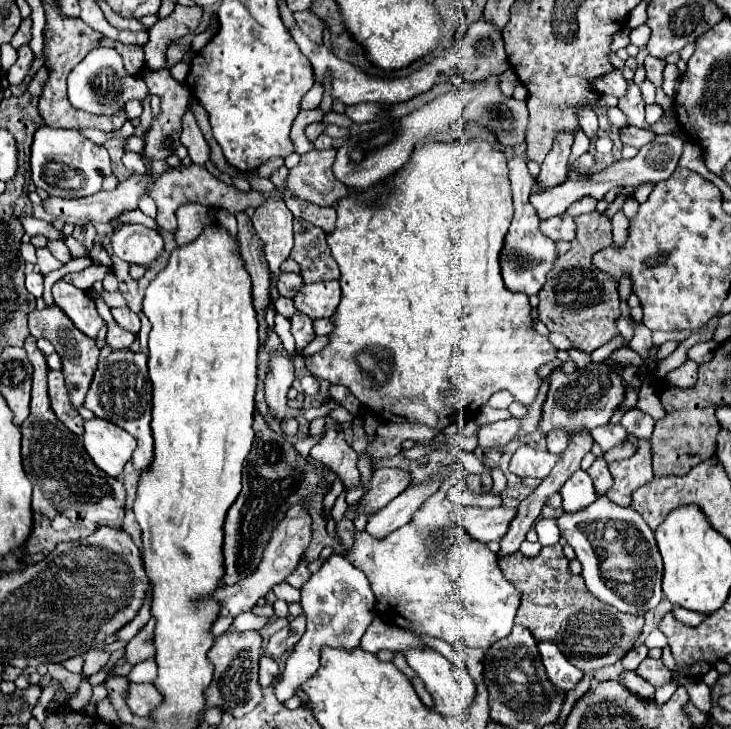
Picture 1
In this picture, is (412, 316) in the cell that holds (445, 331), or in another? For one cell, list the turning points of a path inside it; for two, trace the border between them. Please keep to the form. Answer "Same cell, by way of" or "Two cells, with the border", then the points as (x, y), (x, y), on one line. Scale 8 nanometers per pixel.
Same cell, by way of (429, 323)

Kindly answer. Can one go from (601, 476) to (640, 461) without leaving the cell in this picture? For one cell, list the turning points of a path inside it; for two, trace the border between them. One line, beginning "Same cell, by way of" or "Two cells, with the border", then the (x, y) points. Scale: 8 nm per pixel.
Two cells, with the border (605, 496), (605, 494), (610, 490), (610, 487), (612, 487), (613, 485), (613, 477), (610, 473), (610, 470), (608, 469), (607, 462)

